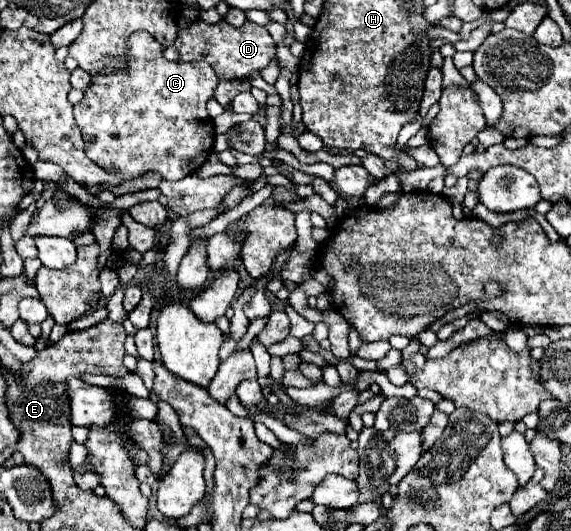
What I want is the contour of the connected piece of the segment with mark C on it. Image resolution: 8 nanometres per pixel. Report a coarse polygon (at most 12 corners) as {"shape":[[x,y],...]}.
{"shape":[[145,31],[93,75],[75,123],[123,181],[179,181],[213,149],[209,63]]}

